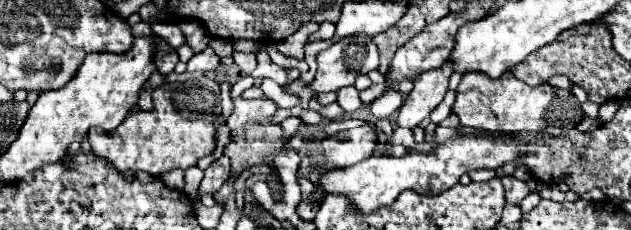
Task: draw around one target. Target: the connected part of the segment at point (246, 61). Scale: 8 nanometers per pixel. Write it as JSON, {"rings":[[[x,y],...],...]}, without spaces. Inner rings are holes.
{"rings":[[[233,53],[235,63],[241,67],[243,73],[253,73],[253,69],[257,67],[257,57],[255,55],[247,55],[247,53]]]}

